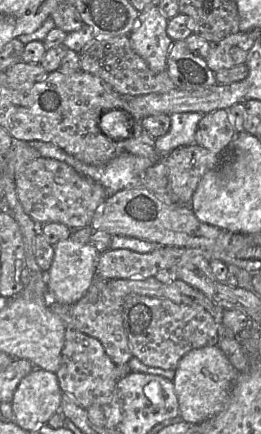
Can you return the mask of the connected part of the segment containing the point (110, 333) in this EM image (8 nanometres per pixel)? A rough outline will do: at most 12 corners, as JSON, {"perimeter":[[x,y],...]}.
{"perimeter":[[176,278],[95,279],[74,304],[48,300],[67,329],[101,342],[116,364],[133,357],[126,296],[199,305],[222,324],[224,309]]}

